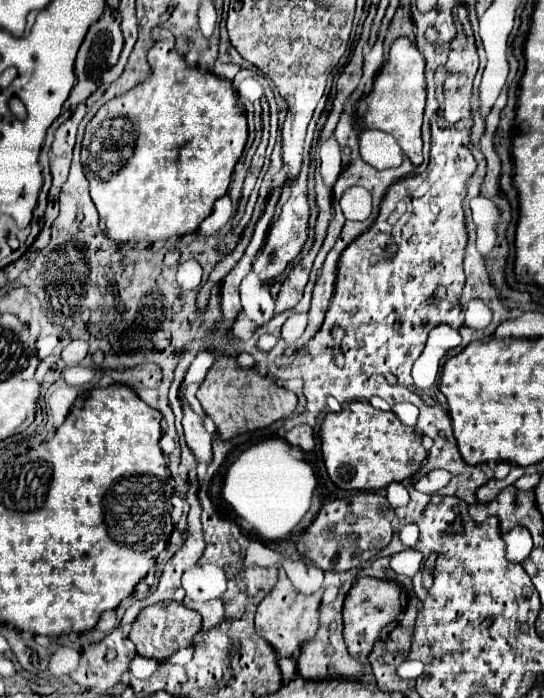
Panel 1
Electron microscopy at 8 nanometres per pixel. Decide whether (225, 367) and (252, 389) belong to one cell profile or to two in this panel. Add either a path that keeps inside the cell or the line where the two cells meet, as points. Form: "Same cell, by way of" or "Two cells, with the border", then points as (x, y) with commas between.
Same cell, by way of (237, 382)

